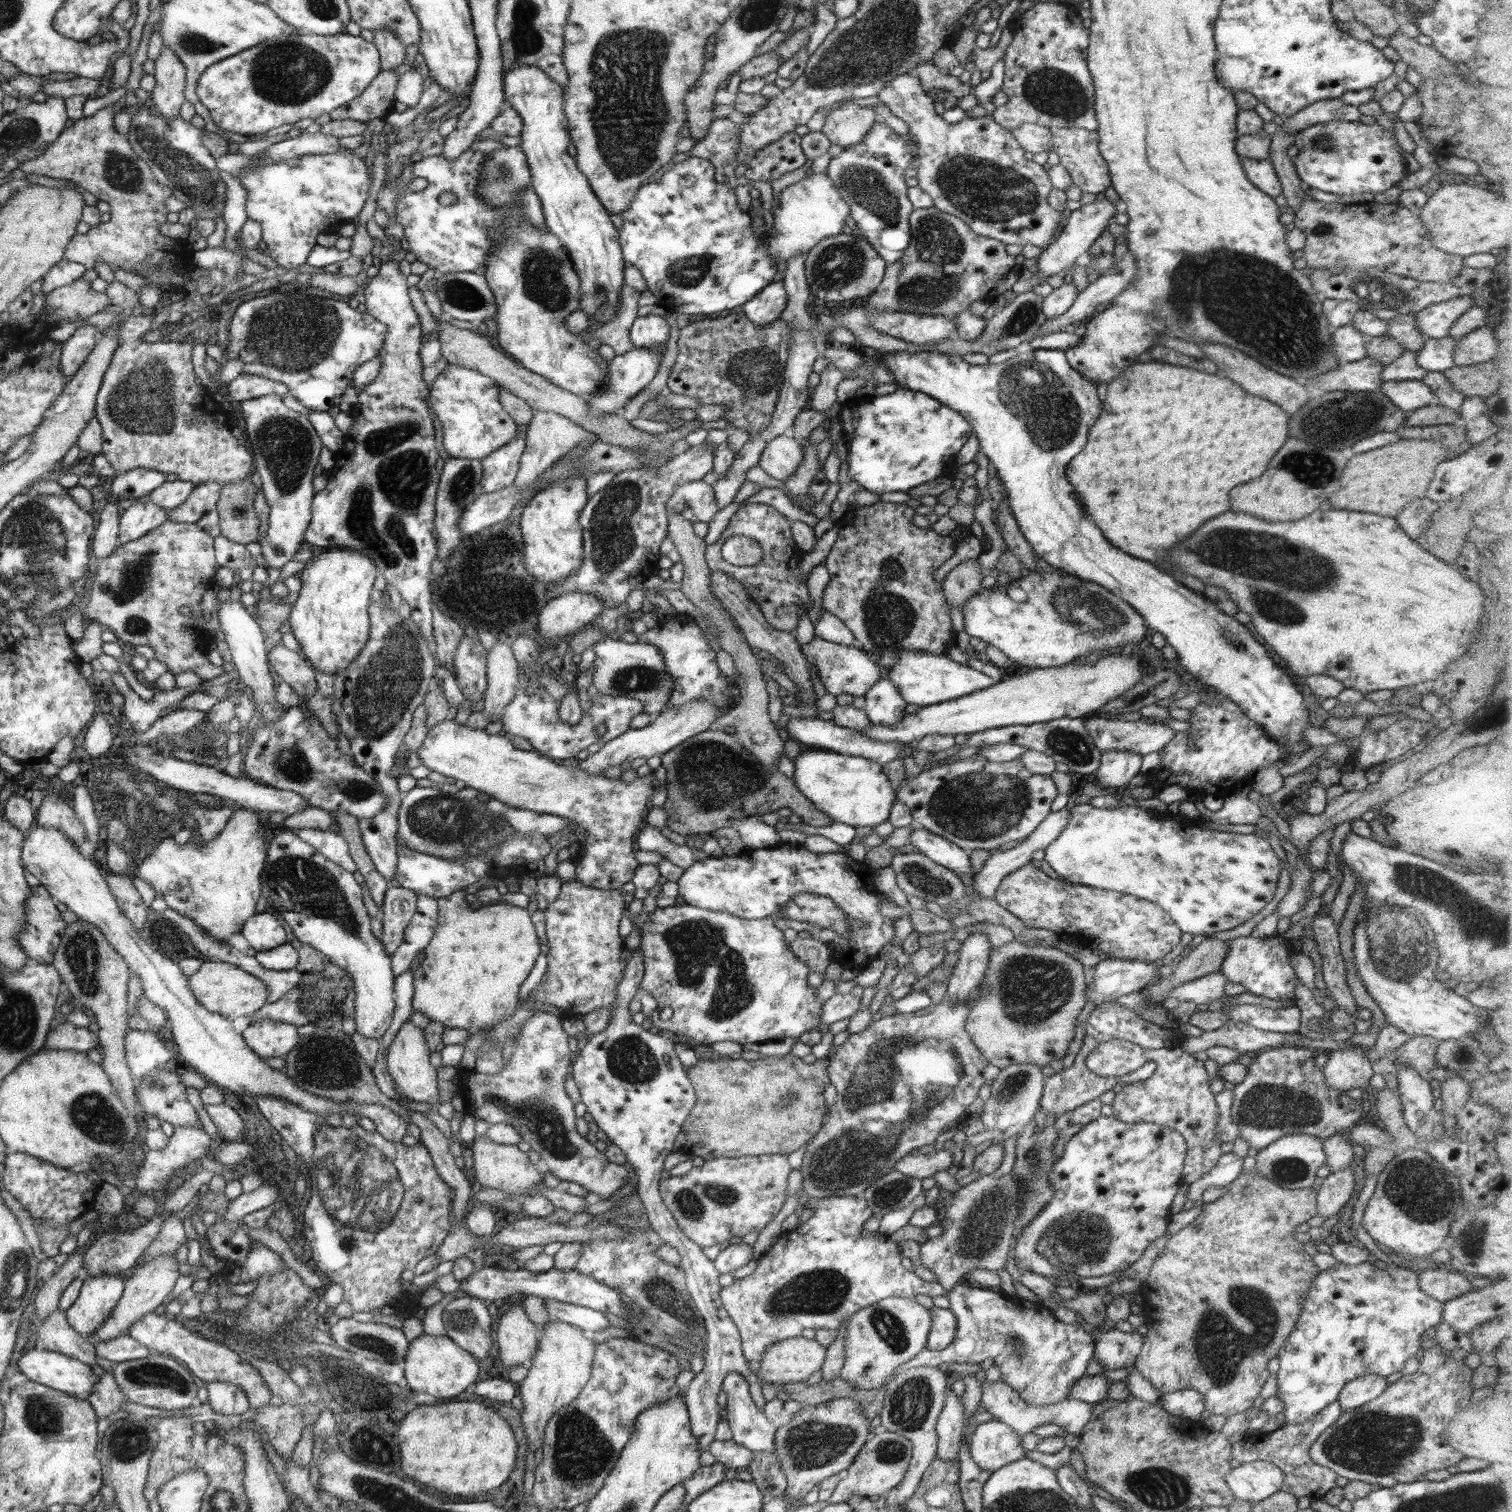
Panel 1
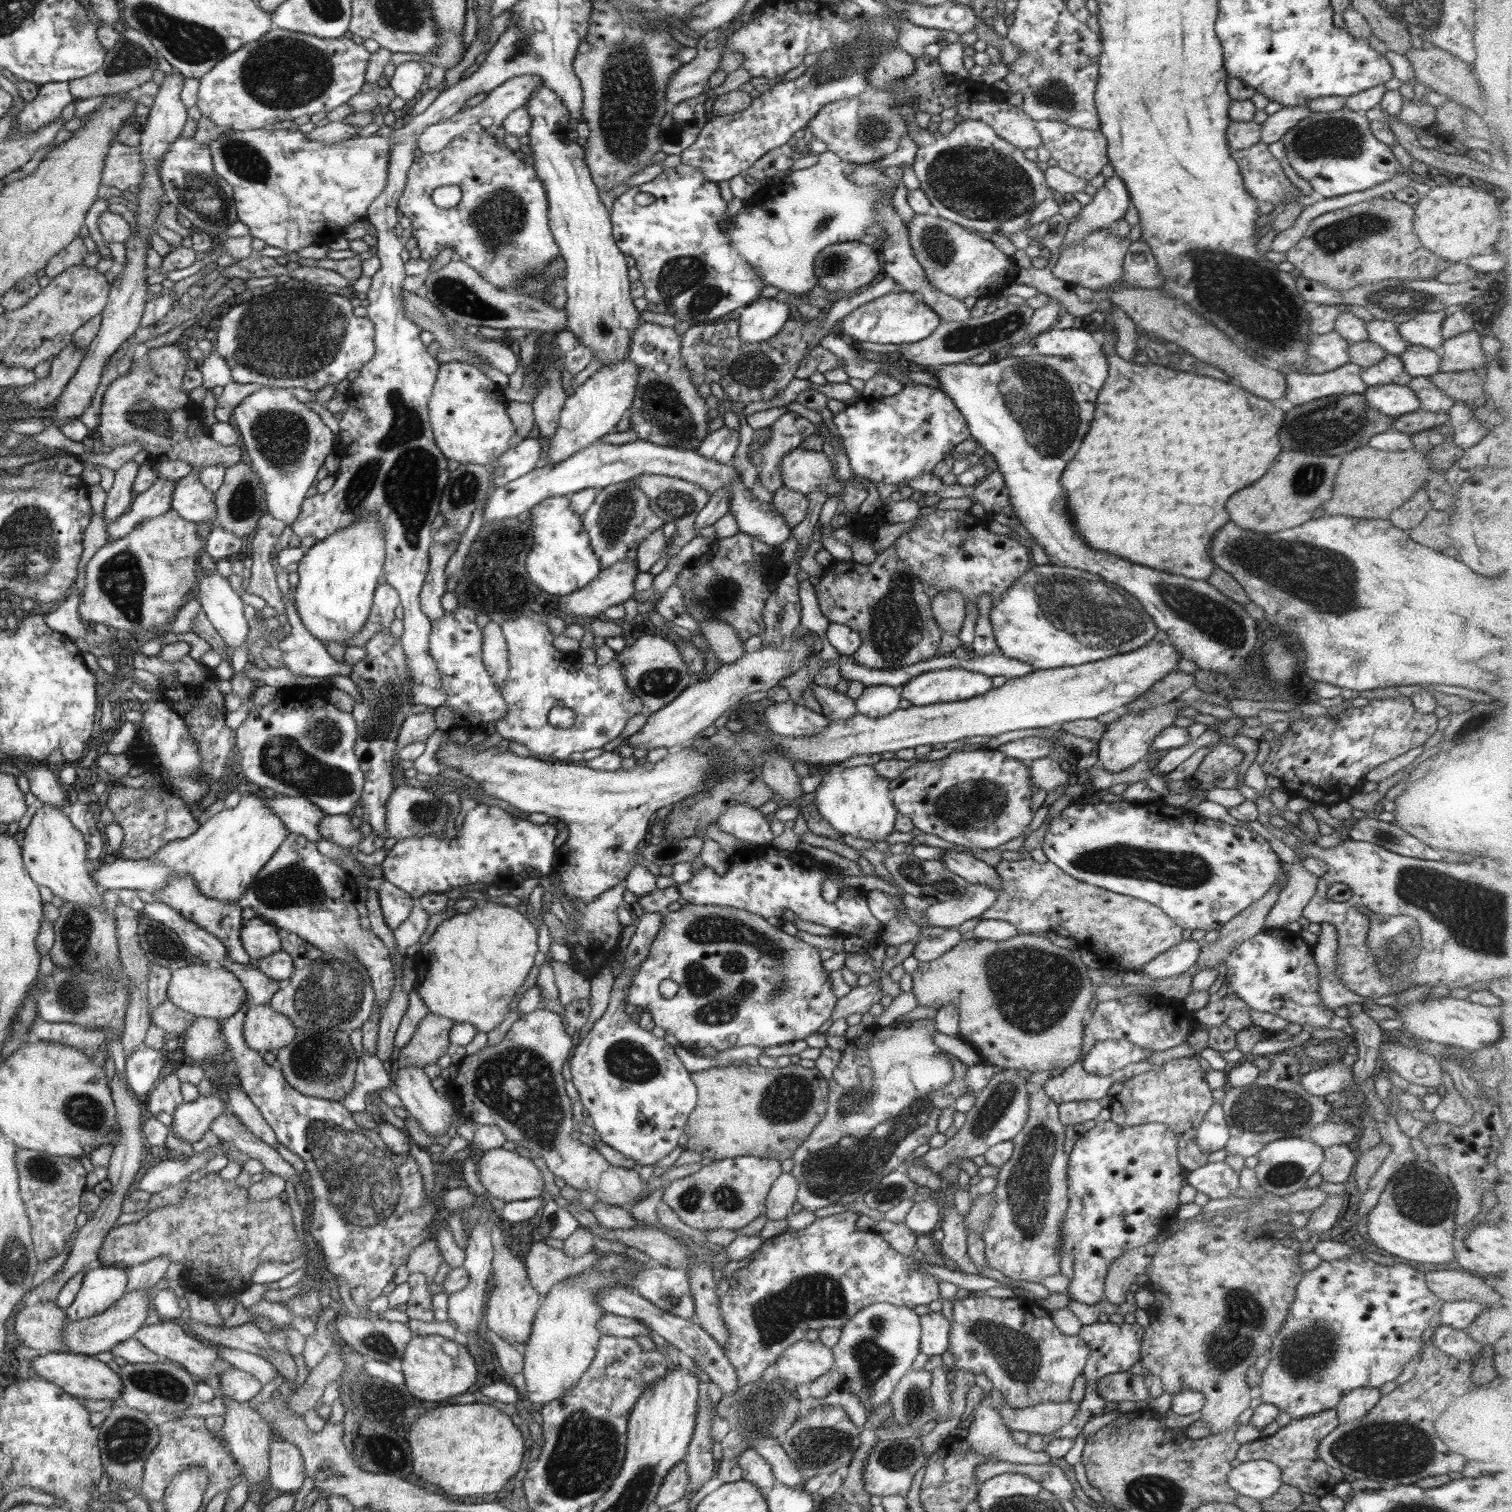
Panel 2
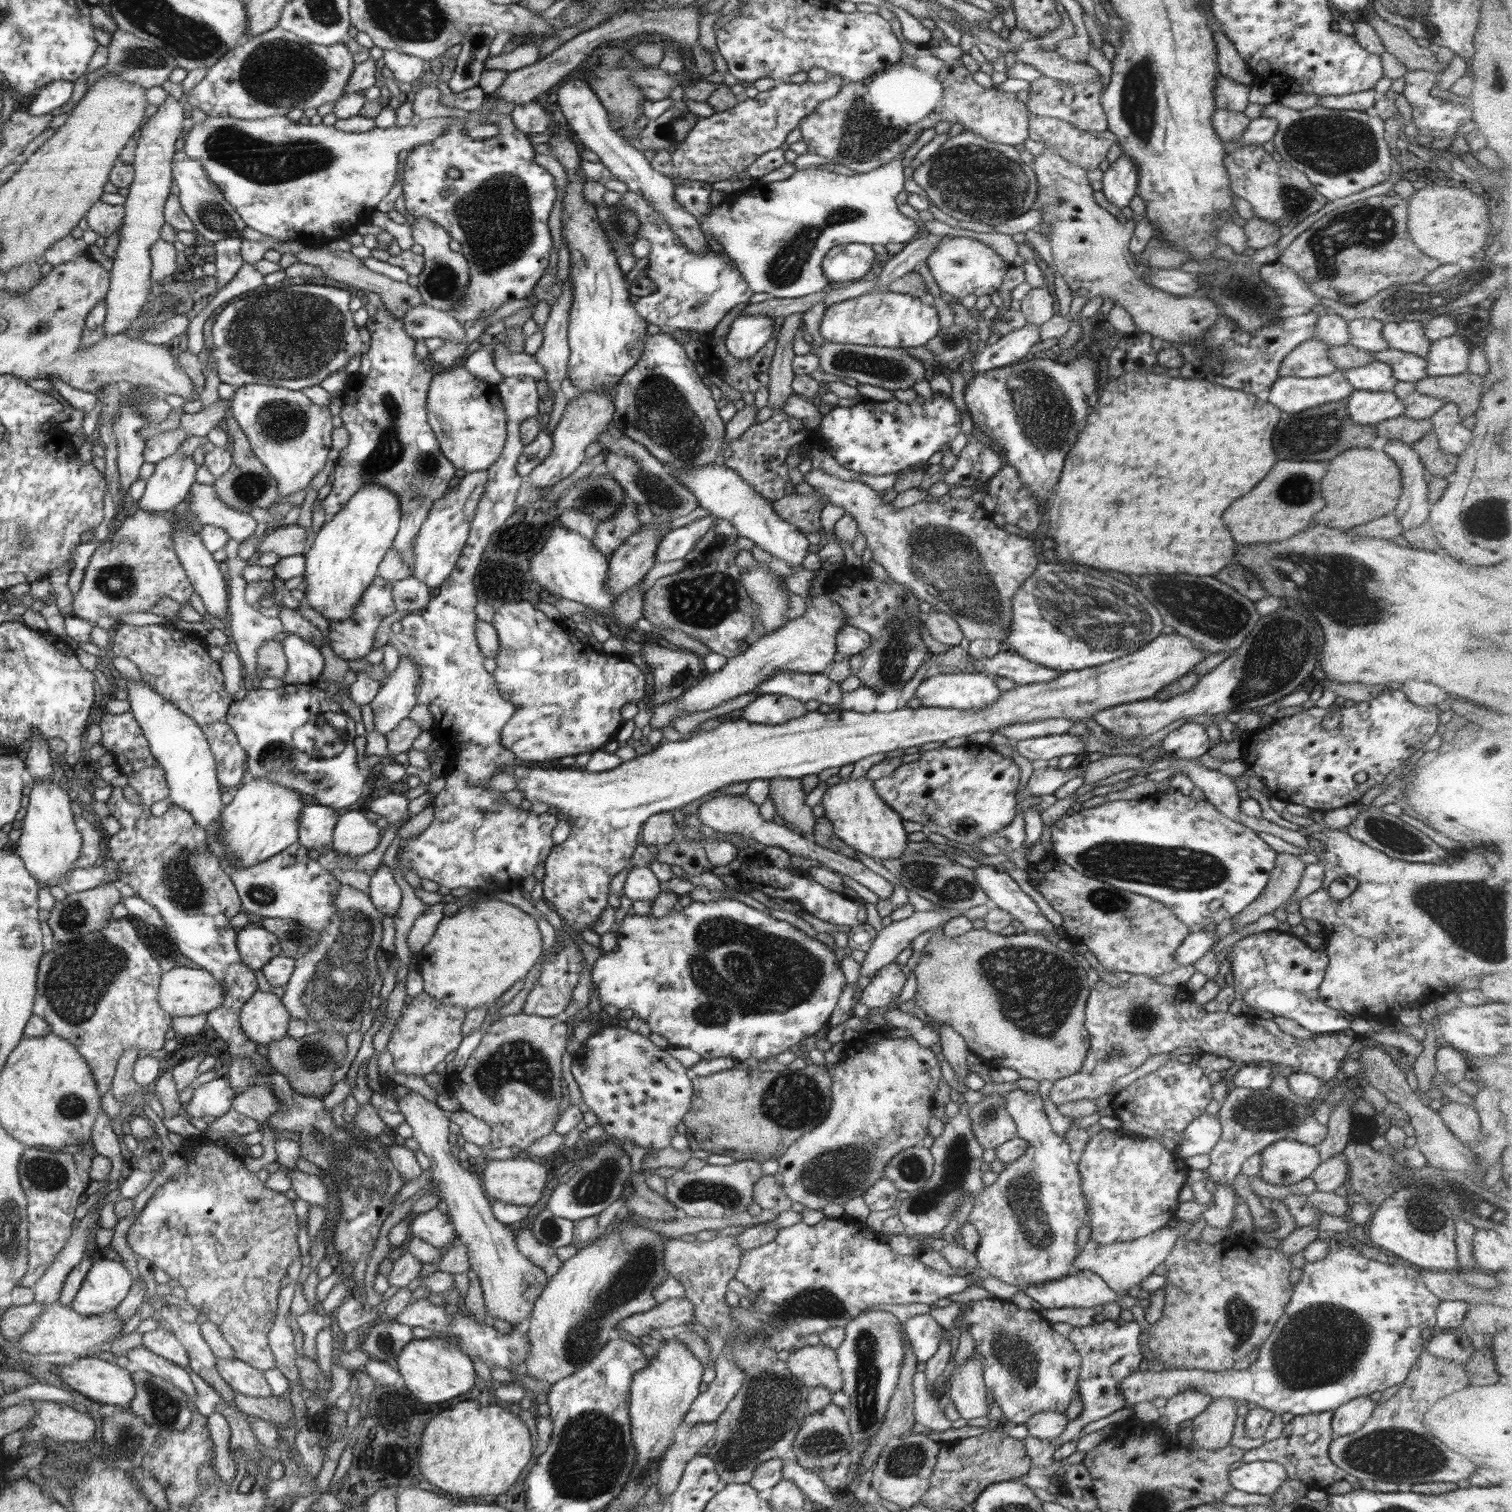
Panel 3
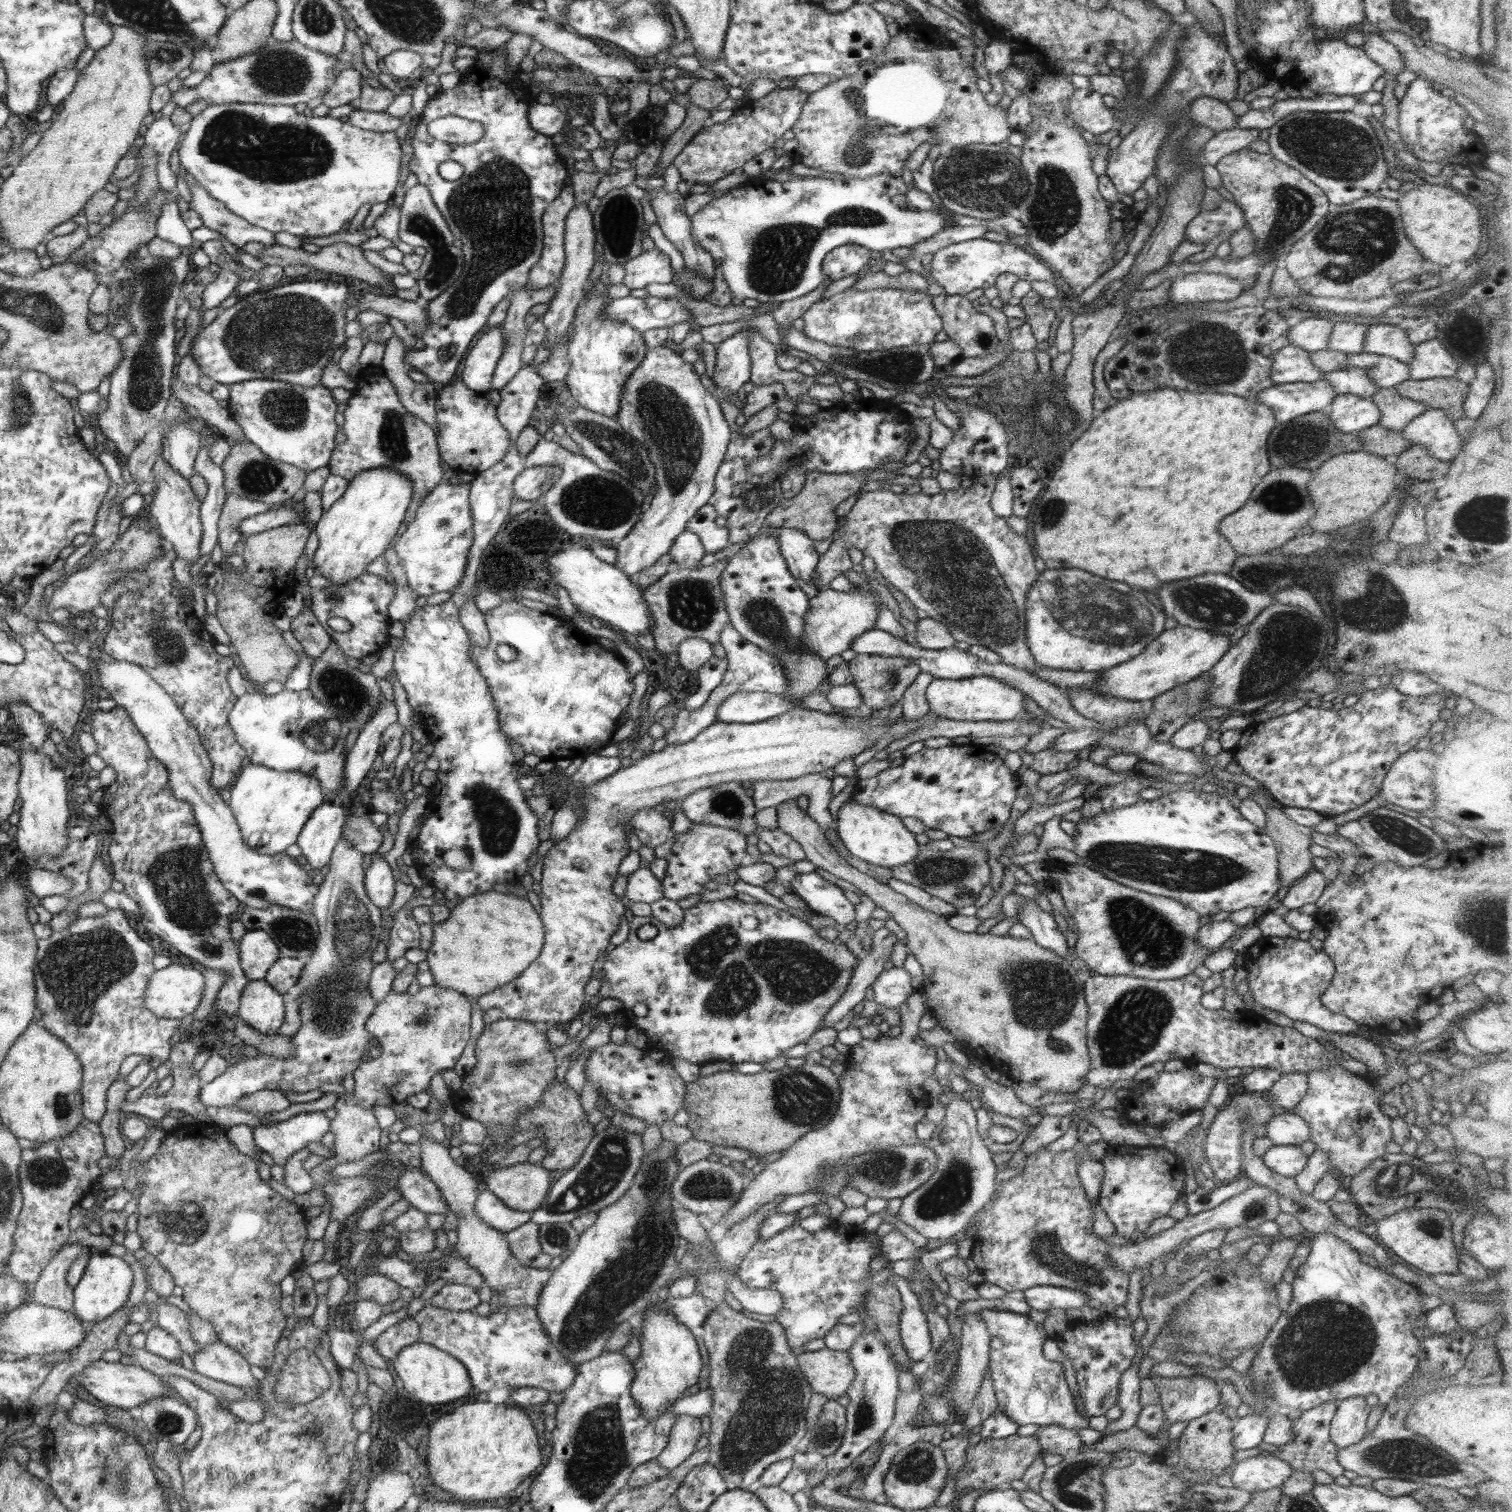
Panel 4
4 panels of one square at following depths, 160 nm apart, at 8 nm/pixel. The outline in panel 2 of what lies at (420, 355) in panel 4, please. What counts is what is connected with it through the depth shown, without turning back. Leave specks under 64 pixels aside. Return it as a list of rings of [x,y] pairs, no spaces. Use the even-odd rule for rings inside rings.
[[[464,132],[460,136],[456,136],[454,140],[446,148],[443,148],[440,152],[433,152],[432,154],[422,153],[422,156],[415,158],[414,164],[408,173],[408,182],[404,189],[401,199],[398,201],[398,208],[400,215],[408,216],[411,220],[412,236],[418,241],[418,248],[420,248],[420,258],[424,260],[433,260],[438,256],[439,252],[442,252],[444,248],[453,248],[454,256],[459,257],[462,262],[468,264],[480,273],[480,276],[484,277],[486,282],[493,284],[496,288],[505,291],[520,291],[524,281],[527,281],[530,277],[533,277],[536,273],[541,273],[549,262],[552,262],[558,256],[557,242],[554,242],[555,238],[552,238],[550,234],[550,215],[548,214],[548,201],[547,201],[547,189],[543,185],[542,179],[536,174],[535,167],[529,167],[524,163],[524,160],[518,153],[512,152],[512,149],[508,146],[500,146],[500,142],[496,141],[496,138],[491,134],[476,134],[476,132]],[[441,186],[459,186],[462,190],[461,201],[454,207],[444,210],[438,208],[431,201],[431,194],[440,188]]]

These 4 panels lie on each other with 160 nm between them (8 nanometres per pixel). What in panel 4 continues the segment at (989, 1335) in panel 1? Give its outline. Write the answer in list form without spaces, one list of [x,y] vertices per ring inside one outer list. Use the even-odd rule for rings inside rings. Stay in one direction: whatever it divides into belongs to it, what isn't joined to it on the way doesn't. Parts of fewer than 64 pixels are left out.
[[[982,1310],[978,1312],[978,1315],[984,1321],[991,1337],[989,1371],[1000,1411],[1019,1426],[1062,1426],[1062,1428],[1074,1432],[1090,1428],[1090,1418],[1081,1416],[1077,1412],[1075,1399],[1066,1383],[1062,1364],[1048,1360],[1043,1354],[1044,1340],[1048,1338],[1043,1324],[1036,1324],[1034,1320],[1024,1314],[1014,1314],[1014,1312],[1005,1312],[1004,1310]]]

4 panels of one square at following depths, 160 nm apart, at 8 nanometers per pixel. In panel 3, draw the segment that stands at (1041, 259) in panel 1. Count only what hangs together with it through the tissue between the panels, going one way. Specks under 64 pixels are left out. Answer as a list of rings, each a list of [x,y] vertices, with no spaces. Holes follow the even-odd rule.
[[[1122,154],[1103,172],[1102,194],[1122,209],[1137,194],[1137,168],[1132,159]]]

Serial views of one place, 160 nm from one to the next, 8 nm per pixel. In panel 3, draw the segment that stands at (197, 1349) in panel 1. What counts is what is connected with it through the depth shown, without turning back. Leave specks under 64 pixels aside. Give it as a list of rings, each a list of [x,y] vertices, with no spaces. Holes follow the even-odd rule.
[[[156,1326],[151,1332],[145,1332],[142,1338],[142,1347],[153,1354],[167,1359],[169,1362],[188,1369],[190,1358],[185,1347],[178,1341],[172,1331]]]

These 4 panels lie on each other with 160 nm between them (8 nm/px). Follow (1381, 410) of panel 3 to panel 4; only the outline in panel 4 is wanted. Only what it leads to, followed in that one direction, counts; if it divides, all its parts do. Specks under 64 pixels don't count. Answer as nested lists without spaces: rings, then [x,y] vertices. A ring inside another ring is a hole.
[[[1354,394],[1336,396],[1326,412],[1334,426],[1345,433],[1358,433],[1378,425],[1381,419],[1380,409],[1376,408],[1370,397],[1364,399]]]

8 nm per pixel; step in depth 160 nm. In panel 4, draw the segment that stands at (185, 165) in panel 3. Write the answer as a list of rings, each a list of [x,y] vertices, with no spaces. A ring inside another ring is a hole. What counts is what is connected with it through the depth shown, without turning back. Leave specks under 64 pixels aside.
[[[190,173],[184,174],[184,180],[192,194],[189,208],[200,215],[206,228],[220,232],[241,251],[250,242],[259,242],[266,247],[276,245],[275,233],[258,228],[229,211],[223,202],[216,200]]]

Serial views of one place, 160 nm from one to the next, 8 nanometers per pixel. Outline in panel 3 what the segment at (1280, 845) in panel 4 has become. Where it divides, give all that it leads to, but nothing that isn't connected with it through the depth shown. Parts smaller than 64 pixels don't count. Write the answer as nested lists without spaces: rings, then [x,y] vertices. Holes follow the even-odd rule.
[[[1278,853],[1276,867],[1270,874],[1268,885],[1242,912],[1233,917],[1234,933],[1272,913],[1286,903],[1298,889],[1307,864],[1292,854]]]

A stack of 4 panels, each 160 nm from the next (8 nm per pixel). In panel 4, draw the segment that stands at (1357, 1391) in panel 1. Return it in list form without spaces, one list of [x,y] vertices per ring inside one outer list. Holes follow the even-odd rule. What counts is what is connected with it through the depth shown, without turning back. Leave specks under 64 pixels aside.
[[[1352,1397],[1341,1400],[1330,1424],[1331,1441],[1337,1448],[1352,1446],[1366,1435],[1368,1416],[1373,1409],[1365,1397]]]

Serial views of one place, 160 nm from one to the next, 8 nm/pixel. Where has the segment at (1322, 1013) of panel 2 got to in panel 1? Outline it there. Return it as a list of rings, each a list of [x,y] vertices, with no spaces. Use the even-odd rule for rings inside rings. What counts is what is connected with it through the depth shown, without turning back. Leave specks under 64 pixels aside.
[[[1240,936],[1228,941],[1228,952],[1222,961],[1220,971],[1230,982],[1242,984],[1252,994],[1295,1004],[1295,987],[1301,981],[1290,965],[1290,957],[1294,952],[1296,951],[1293,950],[1290,940],[1279,938],[1279,936],[1269,938]]]

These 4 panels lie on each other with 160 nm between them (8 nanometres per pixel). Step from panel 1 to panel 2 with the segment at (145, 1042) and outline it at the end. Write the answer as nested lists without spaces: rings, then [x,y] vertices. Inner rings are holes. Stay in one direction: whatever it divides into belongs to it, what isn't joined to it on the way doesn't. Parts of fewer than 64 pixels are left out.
[[[146,1043],[136,1047],[125,1058],[125,1077],[137,1096],[144,1098],[155,1088],[165,1061],[164,1051],[151,1048]]]

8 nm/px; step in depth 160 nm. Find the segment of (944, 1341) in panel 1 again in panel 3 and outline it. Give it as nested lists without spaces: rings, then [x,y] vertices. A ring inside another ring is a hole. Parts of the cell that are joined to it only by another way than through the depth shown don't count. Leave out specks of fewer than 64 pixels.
[[[930,1314],[914,1316],[904,1324],[904,1332],[919,1363],[936,1355],[944,1329]]]

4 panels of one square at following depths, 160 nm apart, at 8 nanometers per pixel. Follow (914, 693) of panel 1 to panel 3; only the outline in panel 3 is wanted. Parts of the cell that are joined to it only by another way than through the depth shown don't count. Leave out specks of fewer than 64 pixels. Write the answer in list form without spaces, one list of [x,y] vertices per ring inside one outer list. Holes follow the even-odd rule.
[[[932,671],[916,689],[916,698],[922,707],[942,707],[958,710],[984,708],[992,704],[1003,692],[994,683],[995,678],[982,673],[942,674]]]

